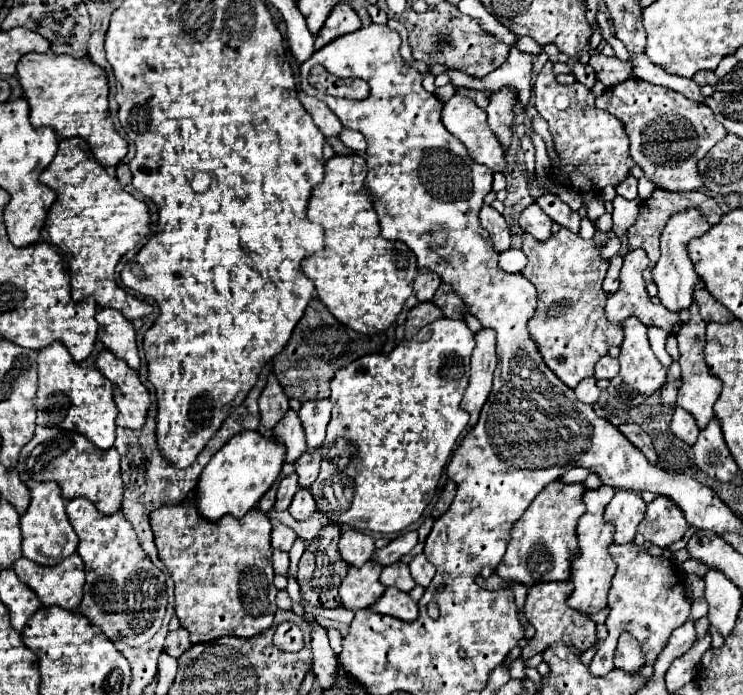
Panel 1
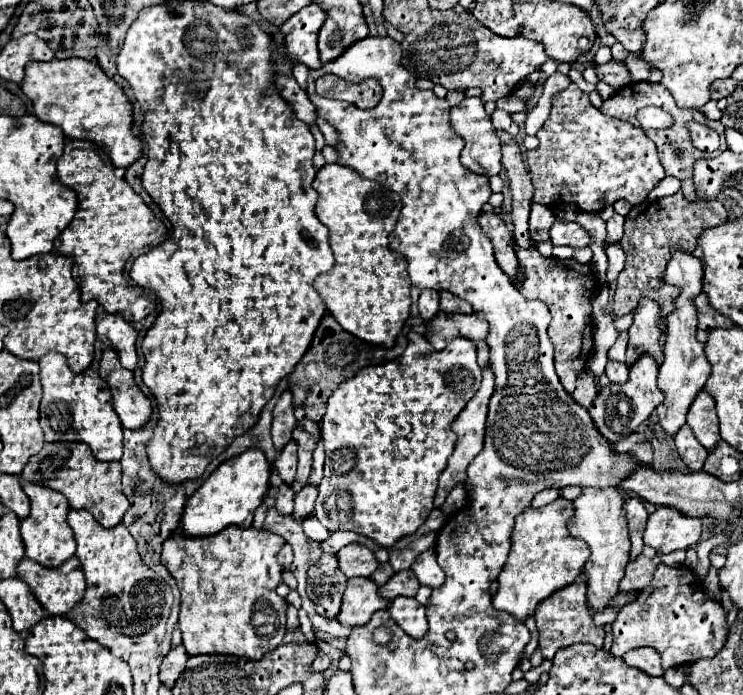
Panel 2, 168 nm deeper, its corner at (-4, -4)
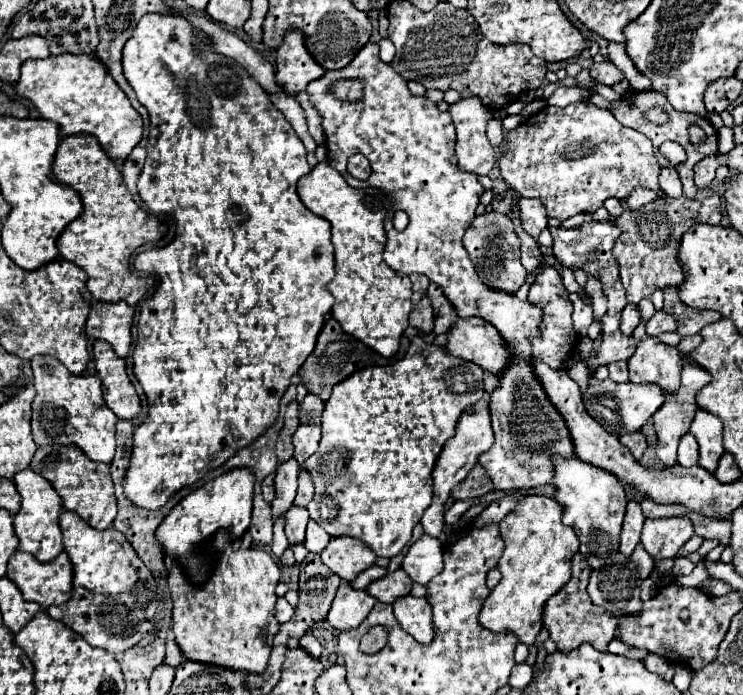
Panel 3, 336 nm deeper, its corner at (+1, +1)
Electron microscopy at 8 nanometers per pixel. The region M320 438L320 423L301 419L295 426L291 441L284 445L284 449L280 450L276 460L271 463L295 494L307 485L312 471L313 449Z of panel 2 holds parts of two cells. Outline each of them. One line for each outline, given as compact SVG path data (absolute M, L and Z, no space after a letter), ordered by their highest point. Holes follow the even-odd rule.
M306 418L301 419L295 426L292 438L298 445L298 465L295 480L290 486L292 491L297 494L307 485L309 474L312 471L313 449L321 438L320 423Z
M292 438L287 445L284 445L284 449L280 450L276 460L271 464L275 467L283 482L289 486L293 484L298 465L298 445L296 445L295 439Z

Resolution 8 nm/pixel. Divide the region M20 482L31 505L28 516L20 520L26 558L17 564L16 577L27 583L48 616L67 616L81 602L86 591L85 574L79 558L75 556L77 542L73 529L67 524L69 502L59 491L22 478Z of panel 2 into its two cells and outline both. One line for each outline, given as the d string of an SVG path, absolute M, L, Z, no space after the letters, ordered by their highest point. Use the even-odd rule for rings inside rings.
M20 478L20 482L23 492L31 502L30 513L25 519L20 520L20 533L25 545L25 556L32 561L37 561L43 567L59 567L69 558L75 556L77 549L73 529L70 529L67 524L69 502L59 491L48 489L43 485L36 485L36 483L22 478Z
M76 556L55 568L43 567L37 561L23 558L17 564L16 577L27 583L48 616L67 616L67 613L70 613L71 609L81 602L86 591L85 574L83 574L81 562Z

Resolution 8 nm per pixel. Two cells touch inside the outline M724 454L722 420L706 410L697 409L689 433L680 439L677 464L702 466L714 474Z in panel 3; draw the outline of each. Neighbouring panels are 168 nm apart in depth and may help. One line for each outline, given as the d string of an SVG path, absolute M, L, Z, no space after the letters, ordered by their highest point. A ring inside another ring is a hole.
M697 409L689 433L698 441L699 464L697 465L714 474L720 458L725 454L722 420L706 410Z
M687 433L677 448L678 463L685 467L692 467L699 464L699 445L693 434Z

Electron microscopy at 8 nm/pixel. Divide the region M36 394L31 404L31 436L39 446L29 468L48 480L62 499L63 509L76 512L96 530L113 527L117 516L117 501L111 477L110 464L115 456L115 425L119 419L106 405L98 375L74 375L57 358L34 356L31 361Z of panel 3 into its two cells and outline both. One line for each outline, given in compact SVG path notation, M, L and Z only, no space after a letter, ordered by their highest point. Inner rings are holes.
M34 356L31 361L36 394L31 404L31 436L38 446L77 446L90 460L111 464L115 456L115 425L119 419L106 405L98 375L74 375L57 358Z
M58 444L39 446L29 468L48 480L62 499L63 509L76 512L96 530L113 527L117 516L117 501L111 477L110 464L90 460L77 446Z

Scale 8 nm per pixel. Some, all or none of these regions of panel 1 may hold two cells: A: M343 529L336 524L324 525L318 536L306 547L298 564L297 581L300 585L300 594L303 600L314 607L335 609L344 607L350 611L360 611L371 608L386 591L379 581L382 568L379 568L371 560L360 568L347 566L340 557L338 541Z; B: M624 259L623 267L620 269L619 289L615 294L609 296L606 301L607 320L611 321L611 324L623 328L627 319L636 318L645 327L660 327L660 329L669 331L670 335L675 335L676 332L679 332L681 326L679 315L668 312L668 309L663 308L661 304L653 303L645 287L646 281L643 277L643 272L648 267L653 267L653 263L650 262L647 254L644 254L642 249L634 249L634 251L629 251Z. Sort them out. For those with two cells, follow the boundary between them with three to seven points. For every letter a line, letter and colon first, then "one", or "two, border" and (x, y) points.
A: two, border (348, 566), (346, 574), (338, 585), (337, 591), (340, 605)
B: one

